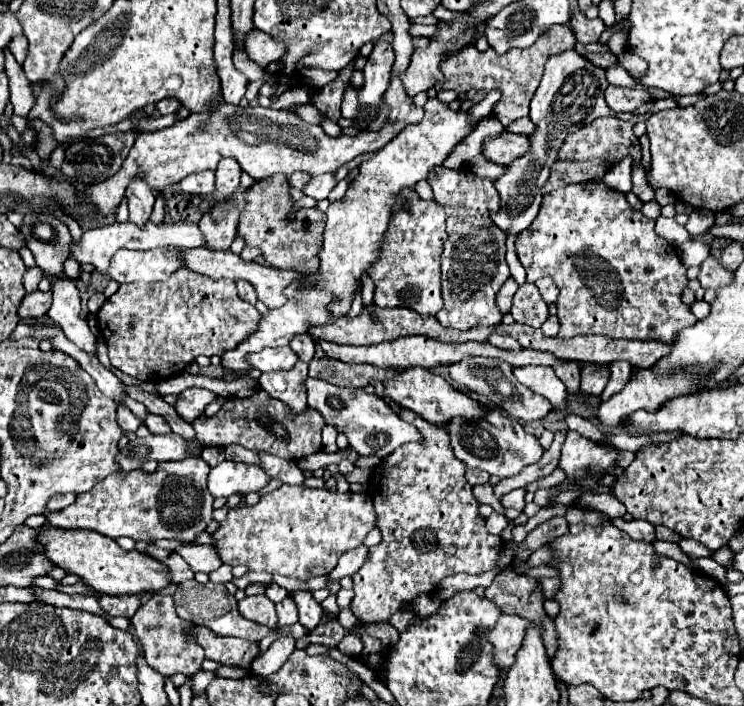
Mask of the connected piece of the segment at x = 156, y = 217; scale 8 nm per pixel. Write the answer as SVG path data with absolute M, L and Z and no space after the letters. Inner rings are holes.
M161 191L156 195L156 201L153 207L153 211L150 215L150 221L155 224L162 223L165 215L165 201Z

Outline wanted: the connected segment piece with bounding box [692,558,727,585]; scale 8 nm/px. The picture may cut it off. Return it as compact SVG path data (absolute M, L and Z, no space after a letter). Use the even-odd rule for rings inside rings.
M698 558L698 559L693 559L692 561L693 561L693 563L695 563L695 566L698 569L704 571L707 575L714 578L720 584L723 585L727 582L726 568L719 565L713 559L711 559L711 558Z

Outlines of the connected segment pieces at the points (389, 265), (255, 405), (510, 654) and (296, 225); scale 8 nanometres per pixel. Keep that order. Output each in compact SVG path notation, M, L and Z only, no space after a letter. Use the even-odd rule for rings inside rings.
M405 193L405 197L409 197L409 201L413 201L413 205L409 205L409 211L399 209L393 215L393 221L391 221L391 225L387 229L387 235L385 235L381 261L377 261L377 265L373 265L373 269L369 271L369 277L375 283L373 303L381 309L407 307L407 309L413 309L413 311L423 313L423 315L437 315L437 311L443 309L443 299L441 299L441 253L443 253L443 243L447 239L445 211L435 201L419 199L417 193Z
M263 389L255 391L247 399L227 399L221 411L215 417L201 415L197 421L193 421L193 427L197 431L199 443L205 447L227 447L231 443L237 443L251 451L263 451L269 455L277 455L287 461L297 461L305 455L321 451L321 429L325 421L323 417L307 409L301 417L289 417L289 409L281 405L281 401L269 397Z
M501 615L497 625L487 633L489 641L495 647L493 657L501 669L509 669L515 663L515 655L521 649L527 627L529 627L529 621L521 617Z
M285 175L267 177L257 181L251 189L245 191L245 209L241 213L237 233L245 239L247 245L259 247L263 251L263 259L275 269L291 269L297 273L313 273L317 271L317 253L323 241L325 229L325 213L311 207L297 211L295 221L287 221L287 213L293 207L293 199L287 195L289 185Z

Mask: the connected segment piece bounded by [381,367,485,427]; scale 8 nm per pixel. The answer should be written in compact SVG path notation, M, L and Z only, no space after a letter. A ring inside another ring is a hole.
M423 367L405 369L405 371L393 375L391 379L383 381L383 387L385 387L385 391L381 395L383 399L391 399L391 401L399 403L401 407L411 409L425 421L429 421L433 425L441 425L441 427L445 425L445 421L449 421L449 417L477 417L477 413L481 413L481 409L485 409L485 405L463 395L461 391L451 387L447 381L443 381L441 377L433 375L429 369L423 369Z

